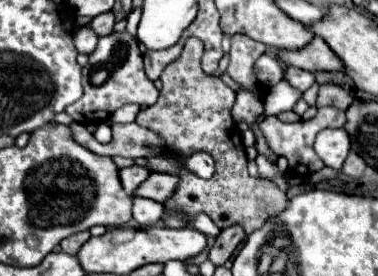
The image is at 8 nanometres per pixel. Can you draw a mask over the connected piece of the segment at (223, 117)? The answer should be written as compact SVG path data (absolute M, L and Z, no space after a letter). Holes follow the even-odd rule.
M196 37L186 39L182 55L166 65L160 75L162 91L158 101L152 107L140 109L136 123L158 133L164 141L164 153L156 159L146 159L150 171L170 173L180 177L178 187L170 199L164 201L168 213L178 213L186 219L188 225L194 223L194 217L200 213L208 215L220 229L228 225L240 225L246 235L254 229L262 227L262 221L270 217L270 213L278 213L278 209L286 207L286 193L270 181L254 179L246 169L246 151L242 145L242 131L230 117L230 109L234 105L234 91L226 87L220 77L210 77L200 69L200 57L204 53L202 41ZM198 151L206 151L216 161L216 171L210 179L202 179L182 167L182 161Z

